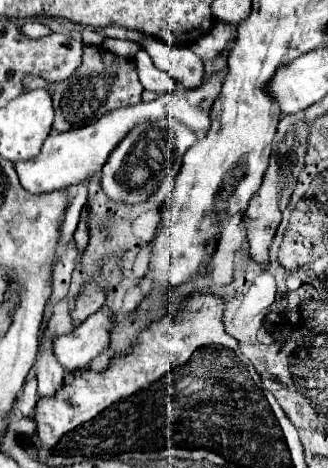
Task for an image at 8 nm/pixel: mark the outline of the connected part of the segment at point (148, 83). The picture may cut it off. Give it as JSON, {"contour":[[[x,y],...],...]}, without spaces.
{"contour":[[[142,49],[136,53],[134,61],[136,61],[136,67],[138,67],[140,81],[144,83],[144,89],[156,91],[157,96],[163,95],[166,91],[174,91],[176,89],[176,81],[166,71],[154,67],[150,57]]]}

